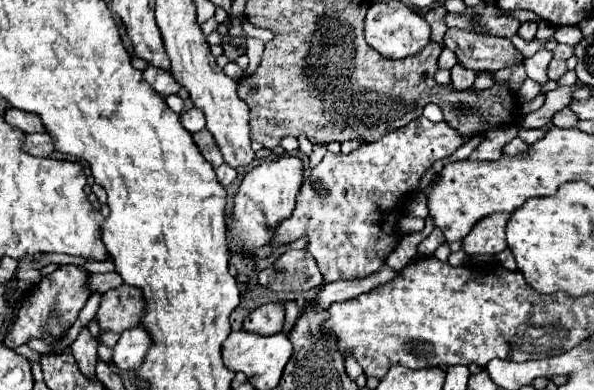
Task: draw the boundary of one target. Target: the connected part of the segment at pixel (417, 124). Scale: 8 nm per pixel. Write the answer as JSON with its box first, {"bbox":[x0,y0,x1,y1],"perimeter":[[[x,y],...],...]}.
{"bbox":[255,117,469,279],"perimeter":[[[425,117],[411,121],[407,127],[387,133],[383,139],[371,145],[359,145],[353,153],[327,153],[323,161],[311,169],[311,175],[303,181],[297,195],[297,207],[293,215],[275,229],[275,239],[259,249],[255,263],[269,257],[275,249],[295,241],[297,237],[309,237],[307,251],[315,257],[323,279],[363,279],[377,273],[391,249],[401,241],[397,221],[403,213],[401,191],[415,191],[421,175],[439,159],[453,155],[469,139],[459,137],[447,123],[431,123]]]}

